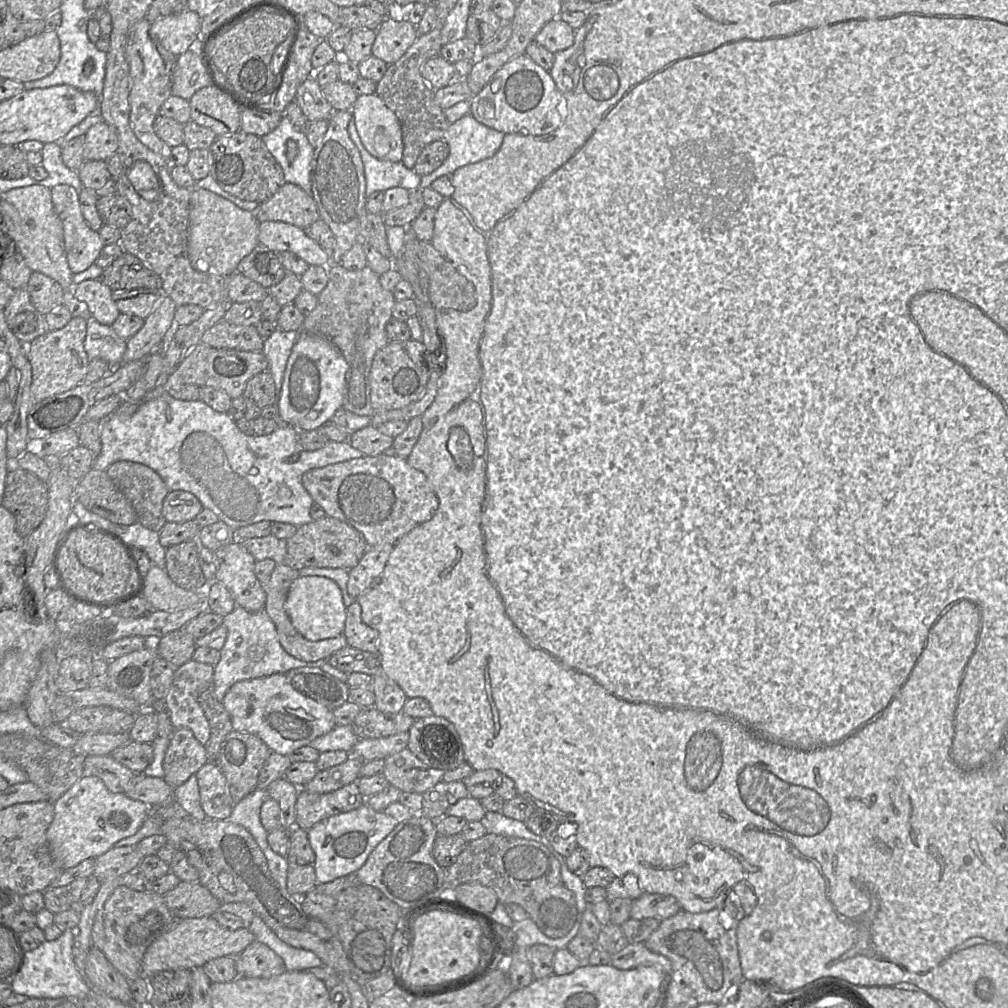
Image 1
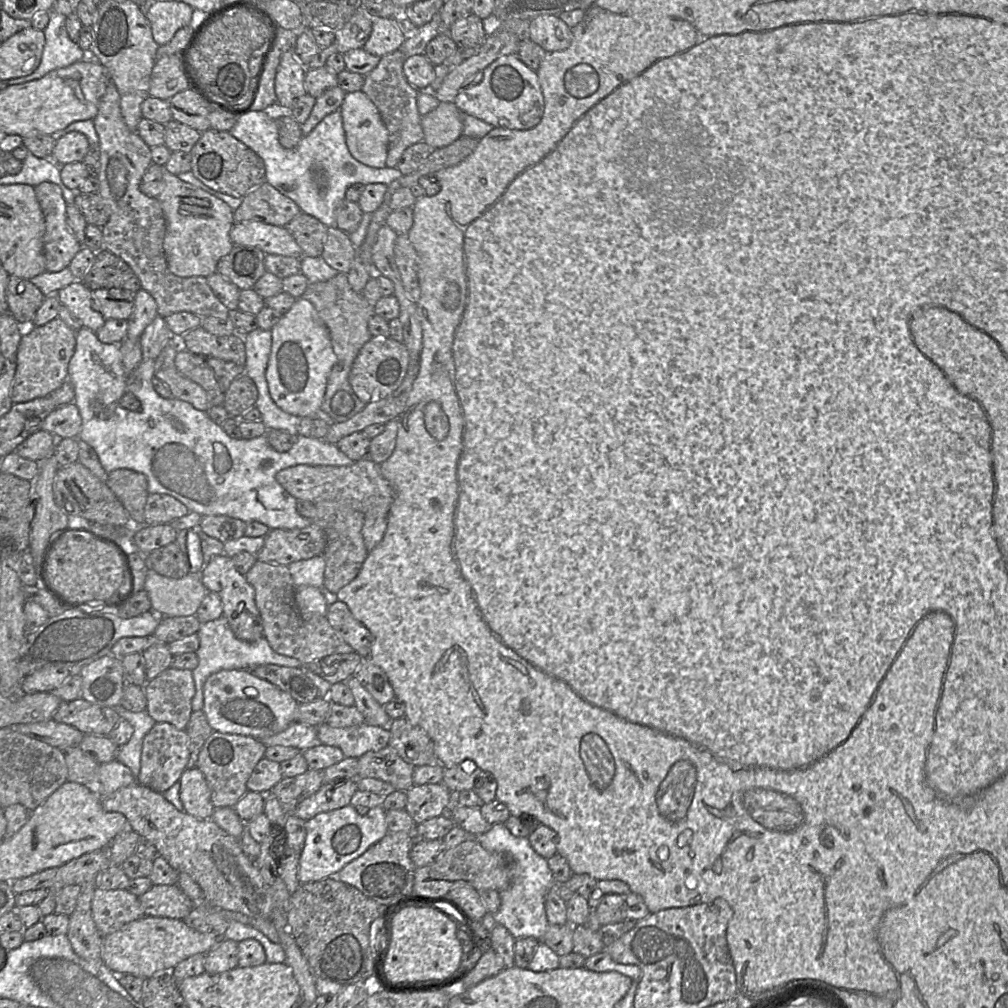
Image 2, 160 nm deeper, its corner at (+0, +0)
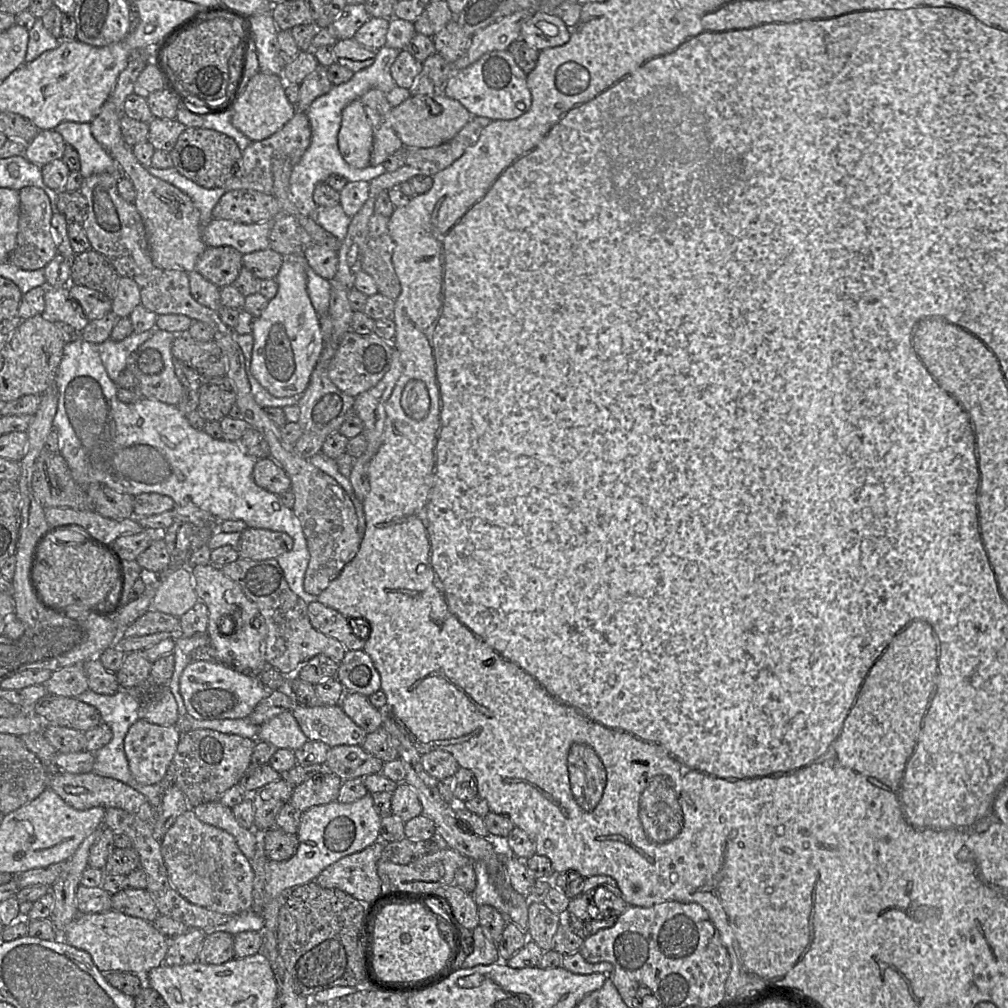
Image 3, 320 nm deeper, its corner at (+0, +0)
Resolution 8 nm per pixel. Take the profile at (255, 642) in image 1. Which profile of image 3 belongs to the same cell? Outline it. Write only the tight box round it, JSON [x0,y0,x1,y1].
[168,632,210,717]

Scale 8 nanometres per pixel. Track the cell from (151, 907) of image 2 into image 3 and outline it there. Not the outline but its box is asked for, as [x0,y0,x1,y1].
[111,888,160,922]

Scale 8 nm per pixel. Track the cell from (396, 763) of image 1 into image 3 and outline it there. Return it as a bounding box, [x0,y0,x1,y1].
[326,746,384,781]

